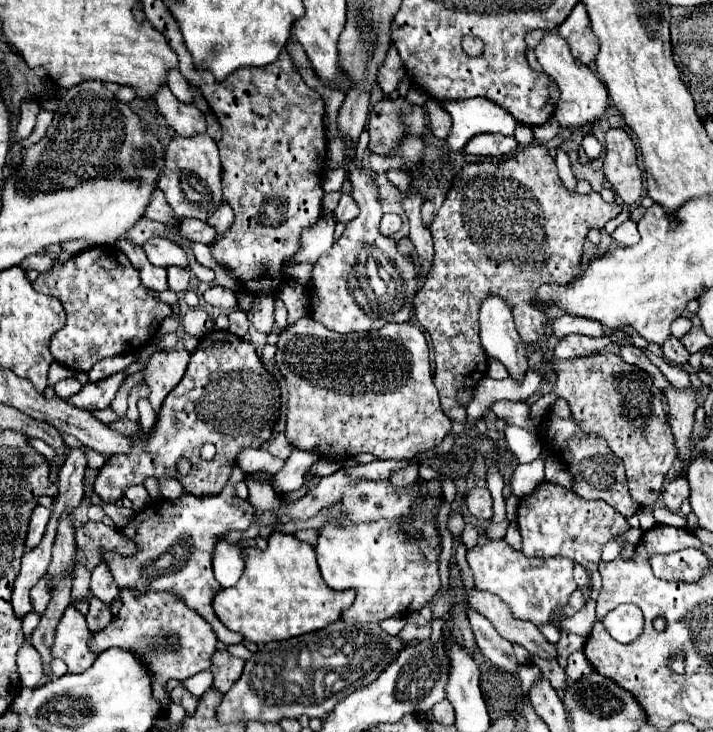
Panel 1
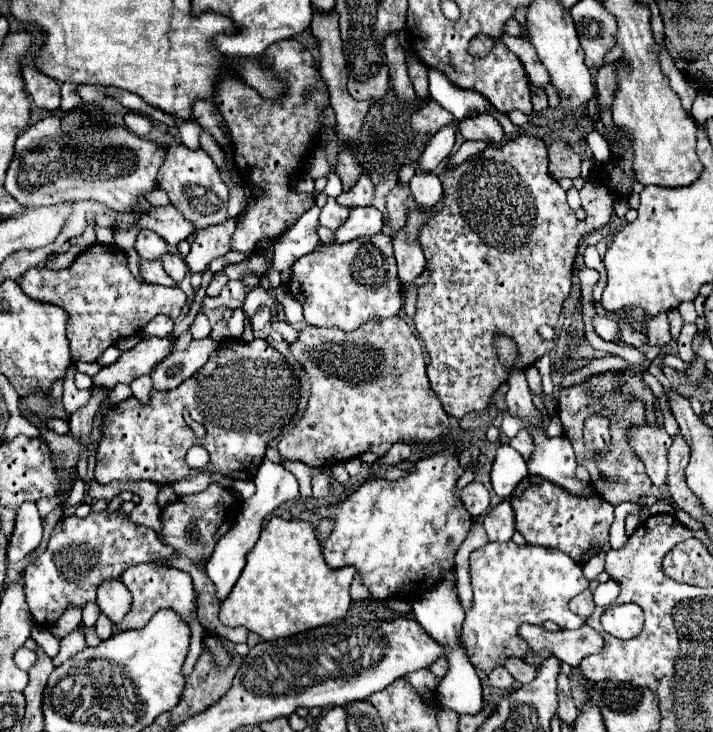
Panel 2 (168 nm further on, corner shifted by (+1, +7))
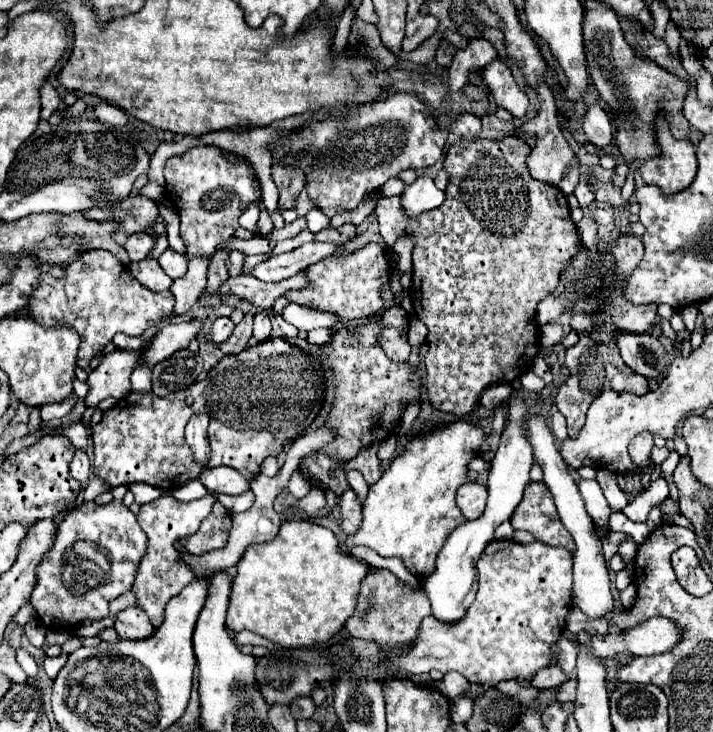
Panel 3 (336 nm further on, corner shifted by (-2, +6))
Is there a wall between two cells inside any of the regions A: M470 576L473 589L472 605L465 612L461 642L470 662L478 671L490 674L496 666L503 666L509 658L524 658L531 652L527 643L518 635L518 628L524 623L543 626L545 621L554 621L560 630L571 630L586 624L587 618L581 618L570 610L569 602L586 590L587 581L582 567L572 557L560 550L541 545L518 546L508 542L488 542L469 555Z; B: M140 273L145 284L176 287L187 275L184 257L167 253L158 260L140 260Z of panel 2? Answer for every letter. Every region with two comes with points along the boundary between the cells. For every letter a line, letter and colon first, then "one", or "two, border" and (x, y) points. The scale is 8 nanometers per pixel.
A: one
B: two, border (160, 259), (161, 267), (176, 284)

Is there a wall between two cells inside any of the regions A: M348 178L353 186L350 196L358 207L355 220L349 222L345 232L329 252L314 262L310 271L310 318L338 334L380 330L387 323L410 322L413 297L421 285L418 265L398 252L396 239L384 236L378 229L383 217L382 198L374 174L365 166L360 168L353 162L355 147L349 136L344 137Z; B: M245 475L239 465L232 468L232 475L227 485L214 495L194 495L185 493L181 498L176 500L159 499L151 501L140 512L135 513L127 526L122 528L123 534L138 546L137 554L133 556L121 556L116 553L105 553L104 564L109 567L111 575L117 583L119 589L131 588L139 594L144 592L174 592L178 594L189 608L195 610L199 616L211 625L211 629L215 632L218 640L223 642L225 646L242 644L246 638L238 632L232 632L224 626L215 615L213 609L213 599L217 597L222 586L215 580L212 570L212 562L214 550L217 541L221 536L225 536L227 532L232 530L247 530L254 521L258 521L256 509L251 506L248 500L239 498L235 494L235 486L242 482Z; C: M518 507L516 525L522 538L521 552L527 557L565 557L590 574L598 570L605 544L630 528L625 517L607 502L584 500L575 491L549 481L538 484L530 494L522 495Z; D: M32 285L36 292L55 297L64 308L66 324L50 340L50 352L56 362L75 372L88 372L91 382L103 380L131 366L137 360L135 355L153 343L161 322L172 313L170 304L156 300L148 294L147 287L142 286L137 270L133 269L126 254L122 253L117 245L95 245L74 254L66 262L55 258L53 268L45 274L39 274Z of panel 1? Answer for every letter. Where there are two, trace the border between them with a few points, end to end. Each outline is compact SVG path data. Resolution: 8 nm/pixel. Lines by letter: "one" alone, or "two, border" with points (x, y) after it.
A: one
B: one
C: one
D: two, border (134, 355), (132, 353), (124, 353), (103, 357), (88, 372)

